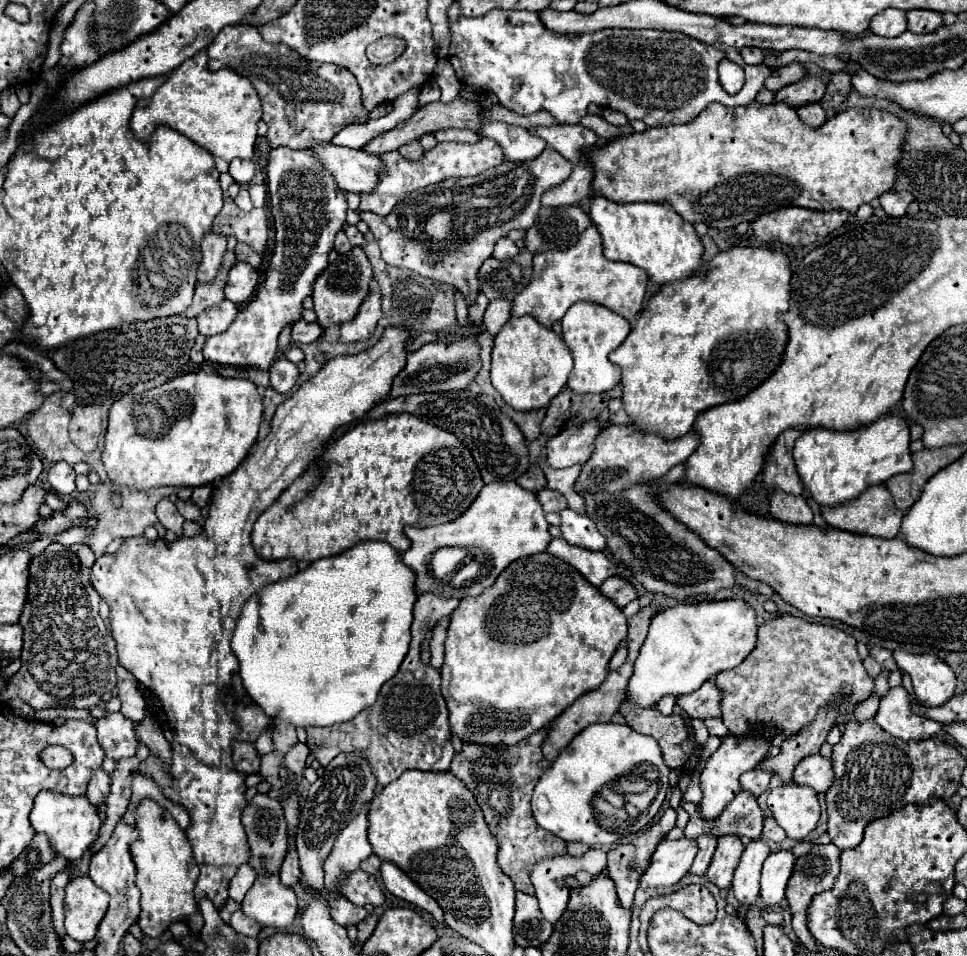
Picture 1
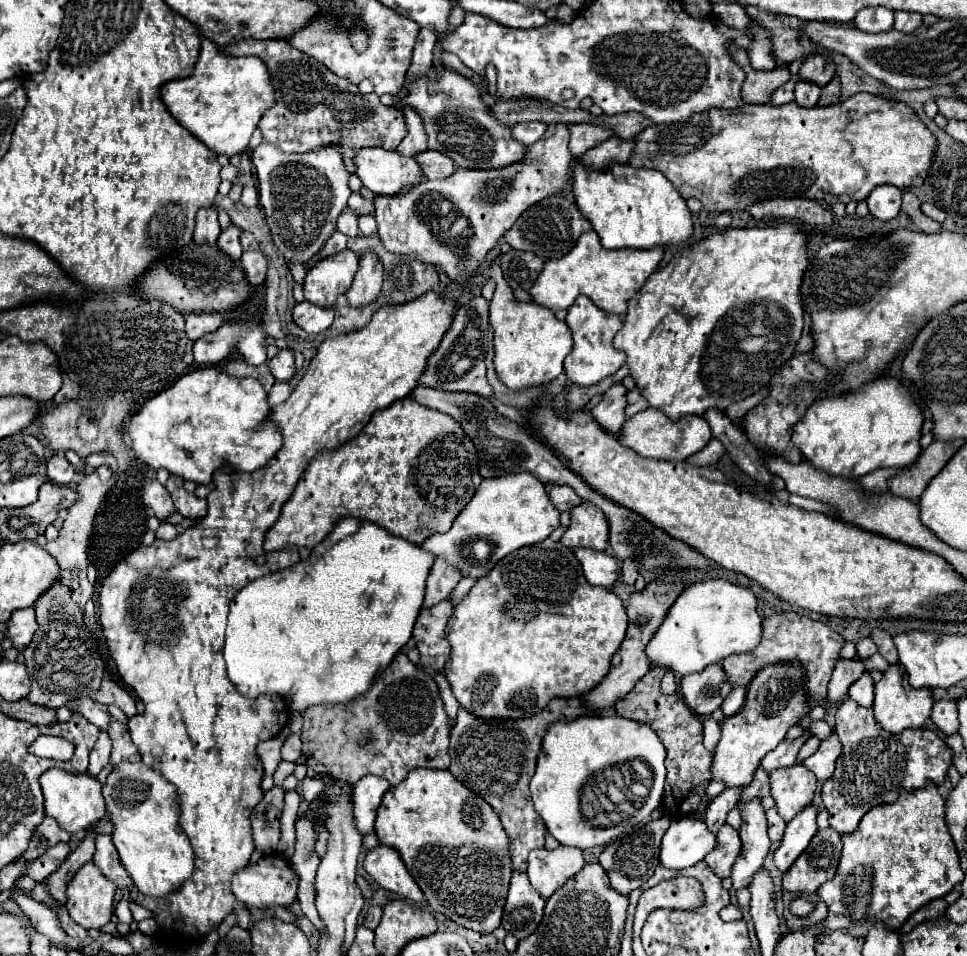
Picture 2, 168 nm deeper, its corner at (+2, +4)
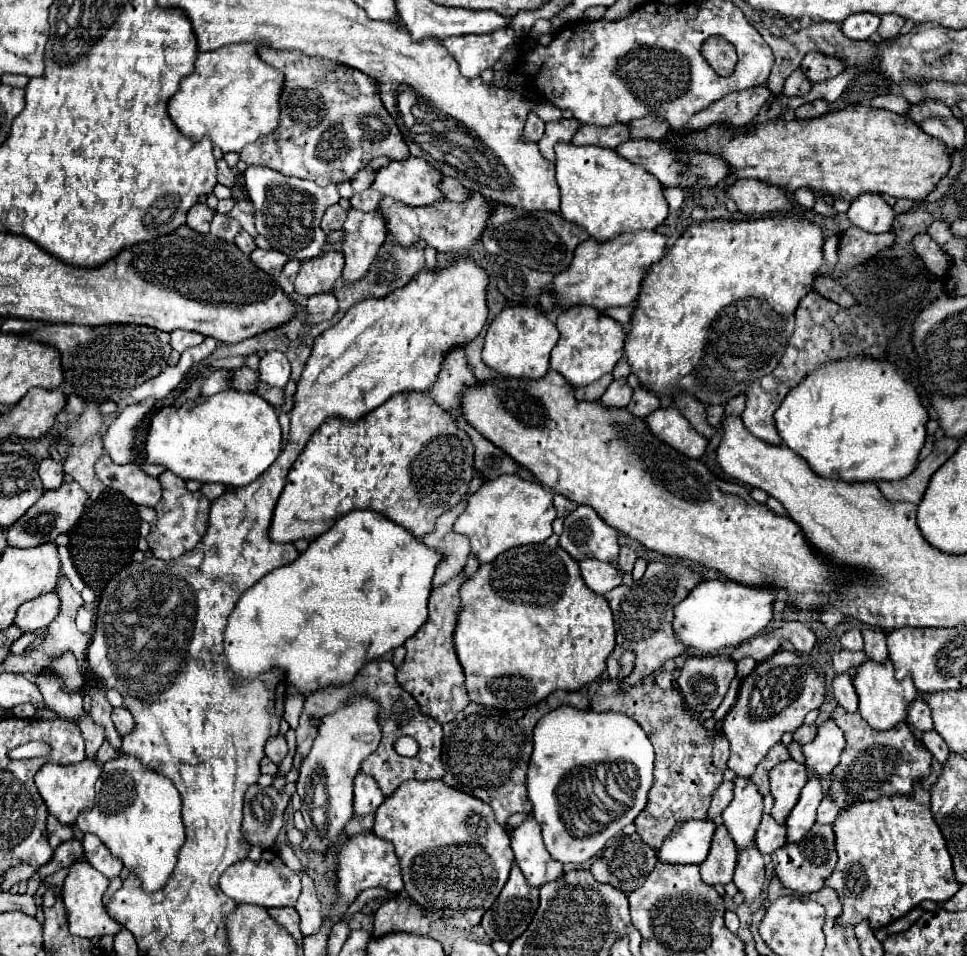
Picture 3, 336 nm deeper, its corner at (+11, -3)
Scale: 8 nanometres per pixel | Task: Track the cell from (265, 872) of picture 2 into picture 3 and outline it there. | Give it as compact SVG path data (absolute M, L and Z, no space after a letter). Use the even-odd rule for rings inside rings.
M267 849L267 851L263 851L259 861L245 859L243 863L237 863L237 865L229 867L221 875L219 887L235 903L251 903L251 905L259 905L259 907L265 907L265 909L267 907L295 907L297 895L301 893L301 879L295 871L291 871L281 861L277 851Z

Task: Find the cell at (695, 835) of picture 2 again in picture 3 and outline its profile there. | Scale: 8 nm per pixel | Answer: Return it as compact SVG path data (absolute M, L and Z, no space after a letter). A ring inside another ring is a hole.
M687 821L675 827L657 853L665 865L701 865L707 859L711 837L715 831L713 821Z

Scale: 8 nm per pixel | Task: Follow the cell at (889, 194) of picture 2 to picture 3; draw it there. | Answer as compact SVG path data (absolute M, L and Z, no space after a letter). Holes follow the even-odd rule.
M863 193L851 201L847 217L863 231L885 233L891 229L895 213L879 193Z

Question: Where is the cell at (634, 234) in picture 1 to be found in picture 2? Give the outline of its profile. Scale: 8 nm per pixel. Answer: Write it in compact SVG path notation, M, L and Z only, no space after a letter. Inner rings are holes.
M572 162L572 192L582 216L590 220L594 232L606 250L618 248L654 248L666 244L686 242L692 234L692 214L686 200L670 184L670 180L648 168L634 168L630 164L610 164L606 172L586 168Z

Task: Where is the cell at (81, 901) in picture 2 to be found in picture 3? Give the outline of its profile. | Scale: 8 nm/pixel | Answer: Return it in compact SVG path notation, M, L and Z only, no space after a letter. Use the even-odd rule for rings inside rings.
M81 861L71 867L69 875L65 877L63 885L63 901L67 909L67 921L69 921L69 933L77 937L101 937L101 935L115 935L121 931L121 925L115 923L103 909L101 897L109 887L109 879L105 875L97 873L95 867L91 867L87 861Z

